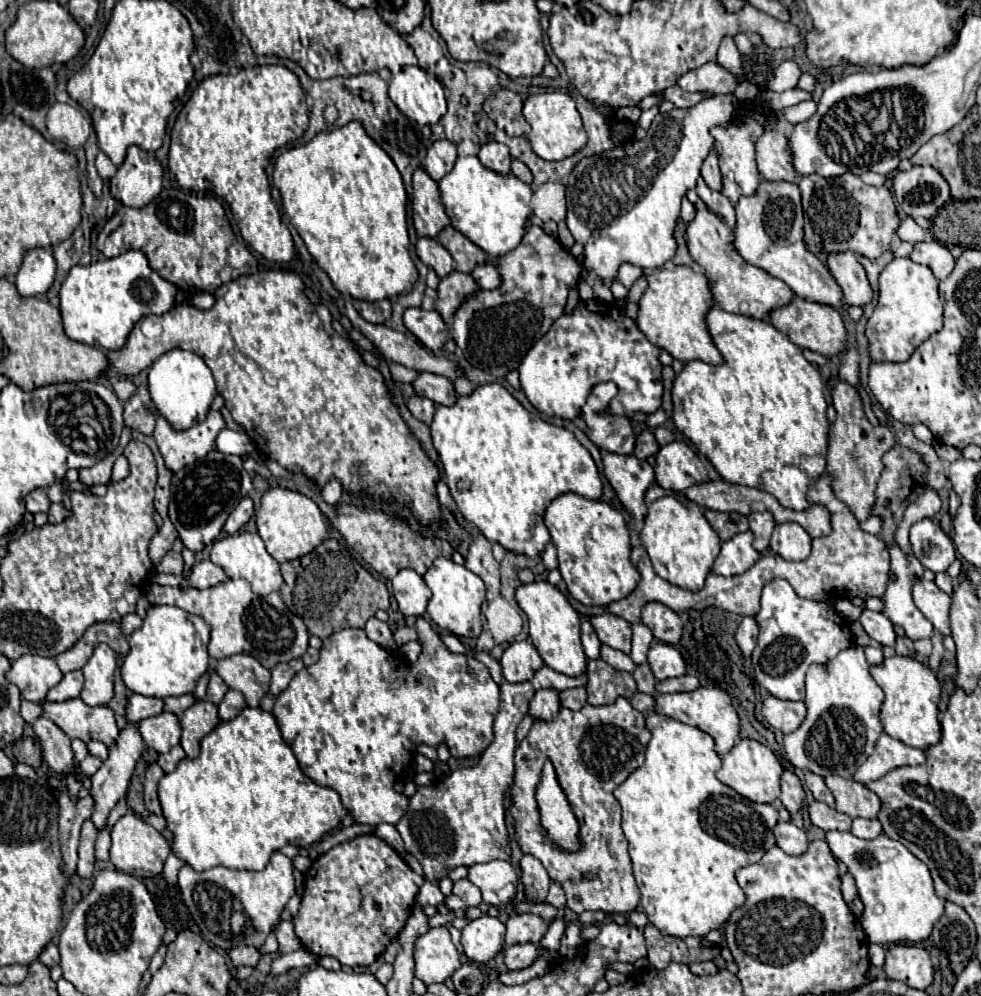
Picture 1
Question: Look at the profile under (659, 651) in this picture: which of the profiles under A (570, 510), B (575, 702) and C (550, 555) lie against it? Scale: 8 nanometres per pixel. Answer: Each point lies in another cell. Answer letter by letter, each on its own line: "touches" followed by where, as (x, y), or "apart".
A: apart
B: apart
C: apart

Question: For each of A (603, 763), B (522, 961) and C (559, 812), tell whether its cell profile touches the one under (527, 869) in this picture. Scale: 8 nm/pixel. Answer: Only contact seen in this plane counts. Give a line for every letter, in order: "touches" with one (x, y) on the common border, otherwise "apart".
A: touches (541, 864)
B: apart
C: apart

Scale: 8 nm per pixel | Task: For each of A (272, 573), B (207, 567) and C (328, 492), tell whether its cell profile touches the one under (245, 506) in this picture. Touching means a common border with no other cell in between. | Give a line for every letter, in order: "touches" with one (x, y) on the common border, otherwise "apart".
A: touches (233, 533)
B: apart
C: apart

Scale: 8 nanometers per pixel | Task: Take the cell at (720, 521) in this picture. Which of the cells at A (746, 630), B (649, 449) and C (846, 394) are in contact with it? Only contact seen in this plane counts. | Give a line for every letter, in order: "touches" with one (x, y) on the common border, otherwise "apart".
A: apart
B: apart
C: apart

